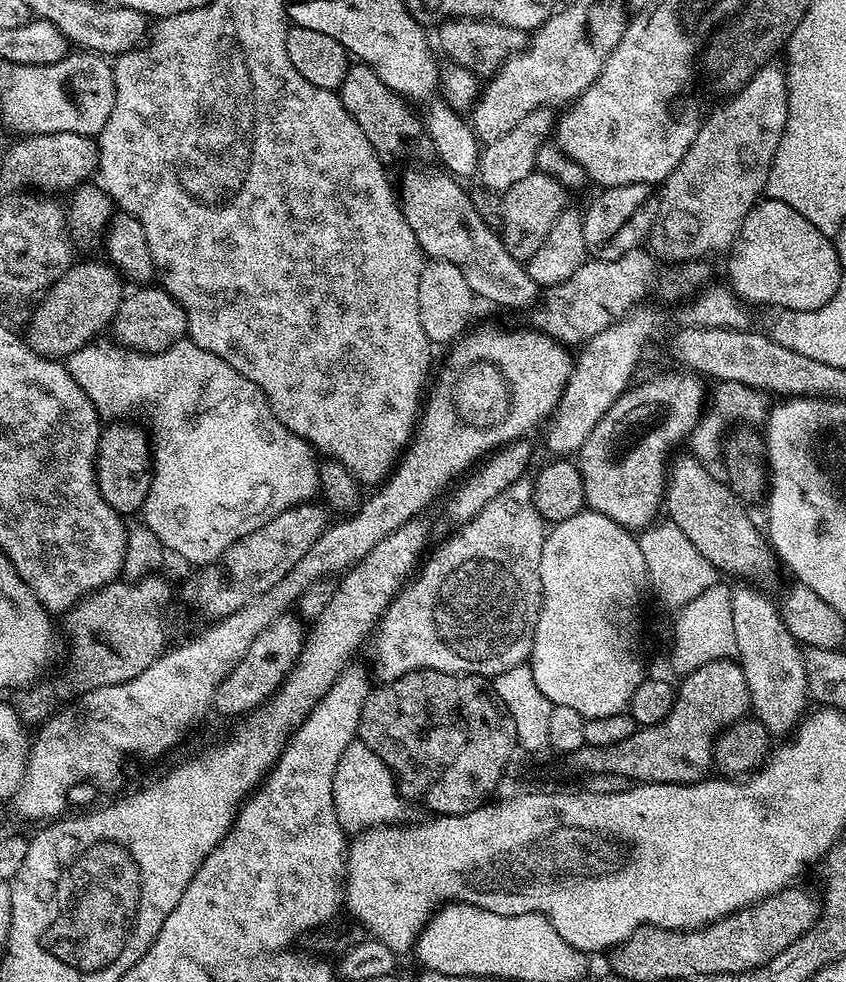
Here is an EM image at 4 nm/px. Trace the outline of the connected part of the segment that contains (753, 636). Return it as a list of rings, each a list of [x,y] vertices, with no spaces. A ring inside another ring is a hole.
[[[738,586],[732,588],[731,609],[734,610],[734,642],[736,643],[736,656],[742,674],[746,674],[746,686],[750,690],[752,699],[751,711],[755,719],[761,720],[766,730],[773,737],[784,738],[795,729],[805,715],[804,707],[810,704],[808,683],[806,682],[806,666],[804,665],[804,652],[801,645],[786,630],[784,619],[780,617],[779,607],[767,596],[767,591],[756,586]]]

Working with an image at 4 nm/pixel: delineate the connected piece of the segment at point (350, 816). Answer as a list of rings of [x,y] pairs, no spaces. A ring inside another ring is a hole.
[[[358,738],[353,740],[350,746],[346,746],[346,754],[338,758],[338,770],[334,774],[334,806],[338,814],[338,822],[346,834],[359,834],[367,828],[379,828],[385,825],[395,825],[406,809],[406,801],[400,794],[399,788],[396,787],[396,778],[392,771]]]

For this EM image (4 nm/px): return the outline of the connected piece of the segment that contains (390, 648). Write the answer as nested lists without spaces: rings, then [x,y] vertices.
[[[525,478],[514,482],[509,488],[502,490],[502,494],[498,494],[498,498],[494,498],[494,502],[486,502],[486,506],[482,506],[482,510],[475,518],[470,522],[459,525],[455,531],[456,533],[432,557],[429,555],[423,561],[418,575],[411,582],[405,584],[403,590],[396,595],[392,600],[392,604],[384,611],[384,616],[380,619],[379,624],[376,625],[374,633],[376,645],[372,648],[372,664],[370,663],[370,668],[377,681],[397,680],[402,678],[402,674],[410,674],[414,670],[422,670],[423,668],[426,670],[438,670],[439,672],[455,672],[457,674],[494,678],[514,666],[525,663],[531,657],[534,630],[536,629],[540,614],[540,603],[542,602],[542,574],[540,573],[540,567],[542,566],[542,546],[546,535],[546,521],[540,517],[538,510],[534,506],[532,480]]]

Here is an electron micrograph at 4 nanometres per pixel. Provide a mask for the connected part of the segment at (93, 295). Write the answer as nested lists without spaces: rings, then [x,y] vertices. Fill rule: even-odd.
[[[84,260],[58,278],[39,297],[40,305],[32,312],[26,339],[28,345],[40,356],[49,358],[70,358],[79,348],[93,343],[100,331],[111,325],[118,314],[118,306],[126,295],[126,284],[111,264],[100,260]]]

